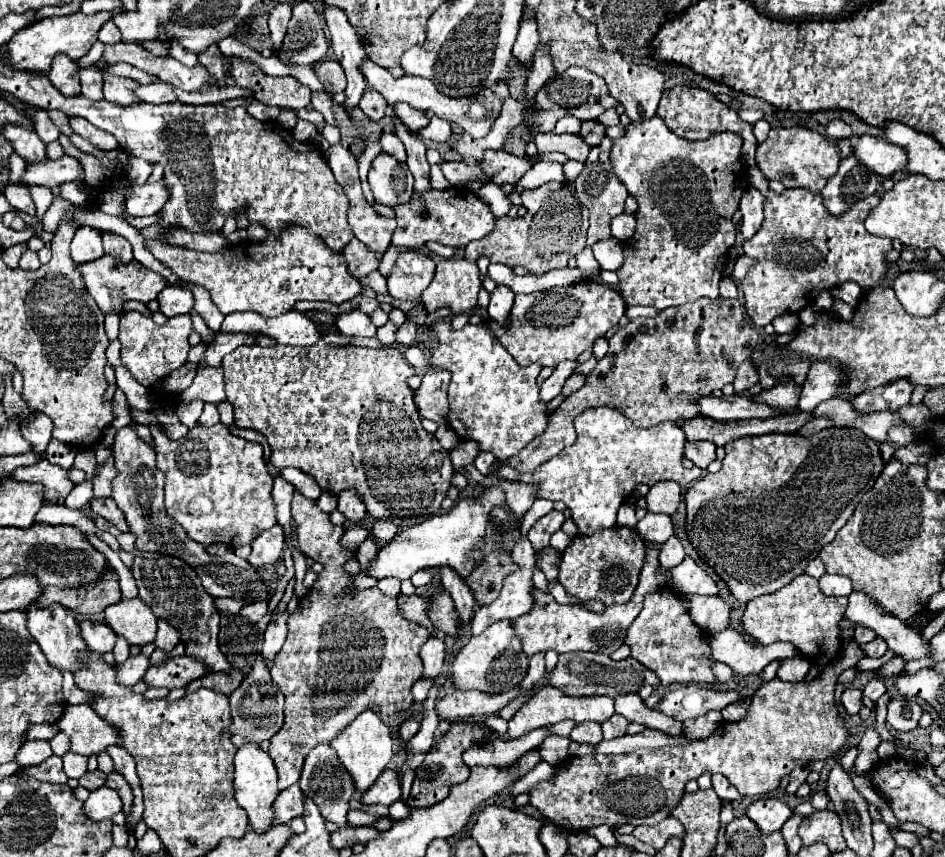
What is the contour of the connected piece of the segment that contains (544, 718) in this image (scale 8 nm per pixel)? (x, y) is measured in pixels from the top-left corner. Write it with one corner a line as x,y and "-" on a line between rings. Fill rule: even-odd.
544,685
540,687
540,691
528,701
528,705
524,705
510,721
508,721
508,735
510,739
522,737
532,729
538,727
546,727
546,725
554,725
558,721
564,719
572,719
576,723
584,723
584,721
596,721
596,723
604,723
606,719
610,719
614,715
614,701
610,697
568,697
564,693
560,693
560,689
556,689
554,685

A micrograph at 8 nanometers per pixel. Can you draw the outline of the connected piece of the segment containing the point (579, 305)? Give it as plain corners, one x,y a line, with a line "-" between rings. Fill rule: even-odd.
580,281
574,285
554,287
550,291
538,291
530,295
516,295
512,313
510,313
510,329
500,329
494,321
490,321
498,341
510,351
518,365
526,367
532,363
540,363
542,367
552,367
564,361
576,361
580,353
592,349
598,337
604,337
608,329
618,325
620,317
626,311
626,303
620,293
600,281

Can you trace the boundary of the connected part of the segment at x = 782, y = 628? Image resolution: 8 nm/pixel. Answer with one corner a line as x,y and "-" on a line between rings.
798,575
786,587
776,593
762,595
752,599
742,615
742,623
748,635
756,637
762,645
786,641
792,643
798,653
814,665
828,665
838,661
842,647
842,629
840,621
844,619
848,599
846,597
828,597
818,589
818,581
810,575

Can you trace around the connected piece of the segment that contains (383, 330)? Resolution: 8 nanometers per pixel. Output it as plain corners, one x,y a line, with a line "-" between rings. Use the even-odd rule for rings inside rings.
386,323
386,325
382,325
380,329
378,329
378,333
376,333
376,337
380,339
380,343
384,343
384,345
392,345
394,343
394,337
396,337
396,325
394,323

